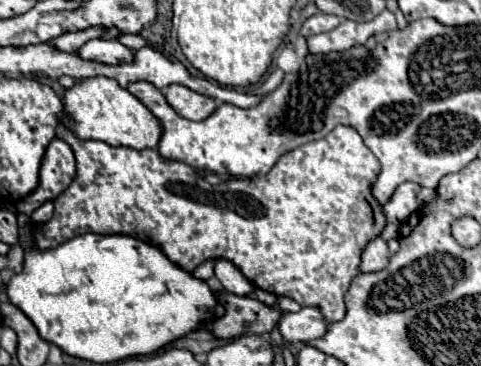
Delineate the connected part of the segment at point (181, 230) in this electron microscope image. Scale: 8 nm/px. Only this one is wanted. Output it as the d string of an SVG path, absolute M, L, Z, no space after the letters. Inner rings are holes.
M59 123L57 125L57 137L61 141L65 141L71 149L73 149L73 155L75 159L79 161L77 163L77 175L75 179L71 181L71 185L55 199L55 213L53 217L47 221L47 223L31 223L31 233L33 233L33 247L39 249L39 251L45 251L45 249L53 249L65 241L69 241L71 237L77 237L77 235L83 235L83 233L123 233L123 235L131 235L131 237L137 237L149 245L155 245L159 247L171 261L175 261L177 265L181 265L183 269L189 269L193 271L195 267L199 267L205 259L227 259L231 261L253 285L257 285L259 289L265 289L273 295L285 295L285 297L291 297L295 299L301 307L317 307L321 311L321 315L325 317L327 323L333 323L333 321L341 321L343 315L345 315L345 303L343 303L343 297L345 297L345 291L349 289L349 283L361 273L359 271L359 265L361 265L361 253L363 253L363 247L373 239L377 237L383 227L385 227L385 215L381 211L381 205L373 199L371 195L371 185L379 173L379 161L373 157L373 153L365 147L365 143L361 141L361 137L357 135L355 129L349 129L349 127L335 127L329 135L325 135L323 139L319 141L311 141L311 143L305 143L289 153L285 153L277 165L267 173L267 175L257 175L257 177L243 177L243 179L227 179L227 181L221 181L219 185L209 185L191 165L183 163L183 161L173 161L173 159L165 159L161 157L161 153L157 149L145 149L145 151L135 151L135 149L127 149L127 147L109 147L107 143L103 141L85 141L85 139L79 139L65 123Z

